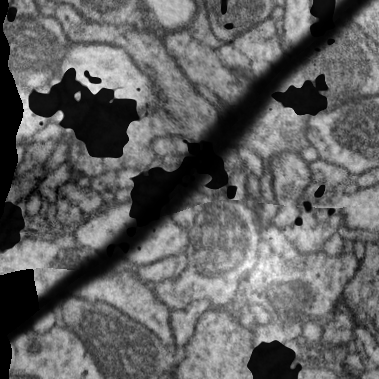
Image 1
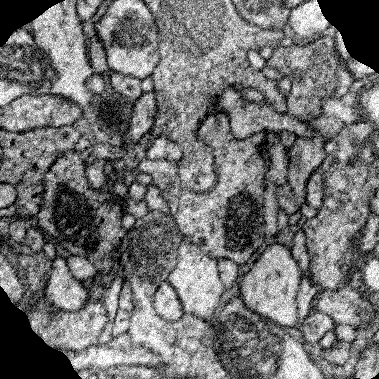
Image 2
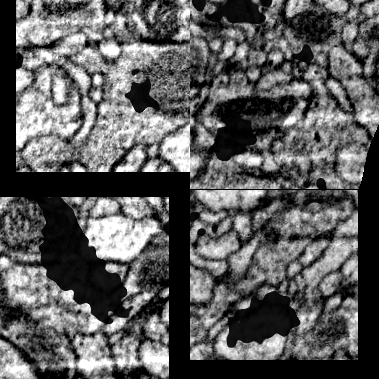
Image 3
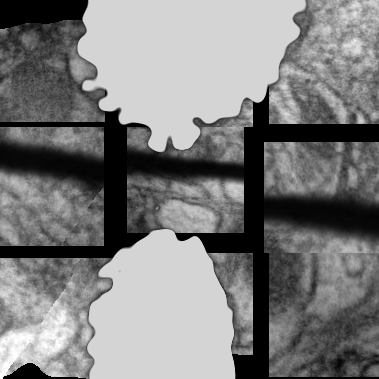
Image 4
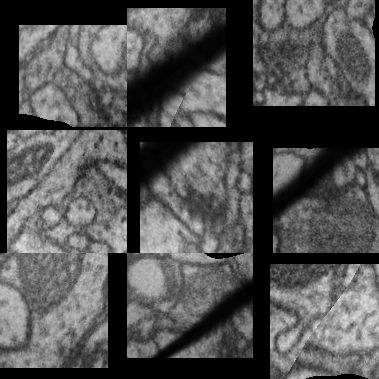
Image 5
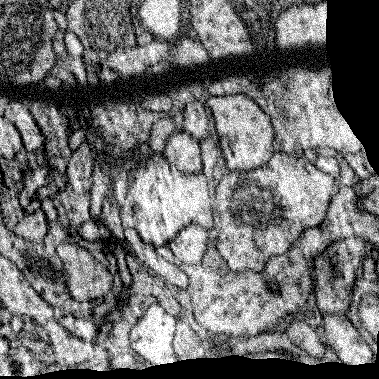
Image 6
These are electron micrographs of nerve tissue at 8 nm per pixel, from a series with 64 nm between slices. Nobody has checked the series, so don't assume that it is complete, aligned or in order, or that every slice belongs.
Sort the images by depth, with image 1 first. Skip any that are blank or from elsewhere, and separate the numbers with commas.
1, 2, 3, 4, 5, 6

